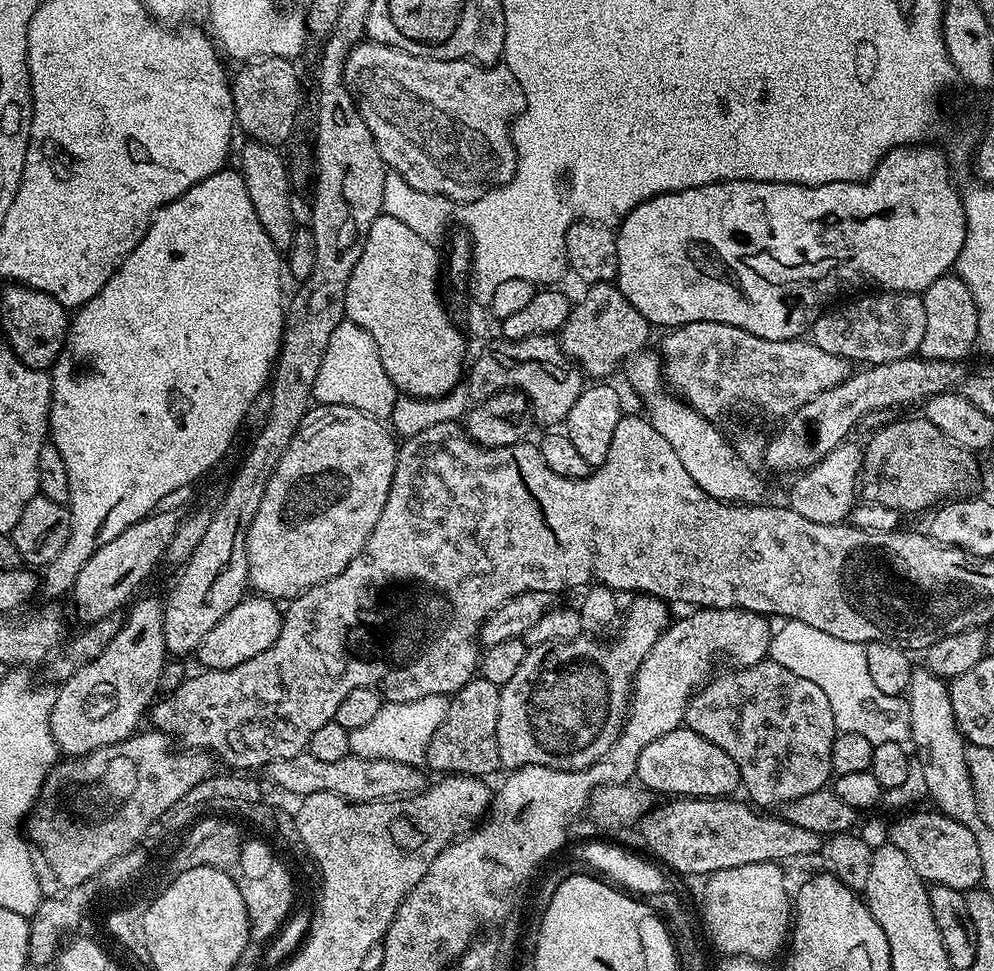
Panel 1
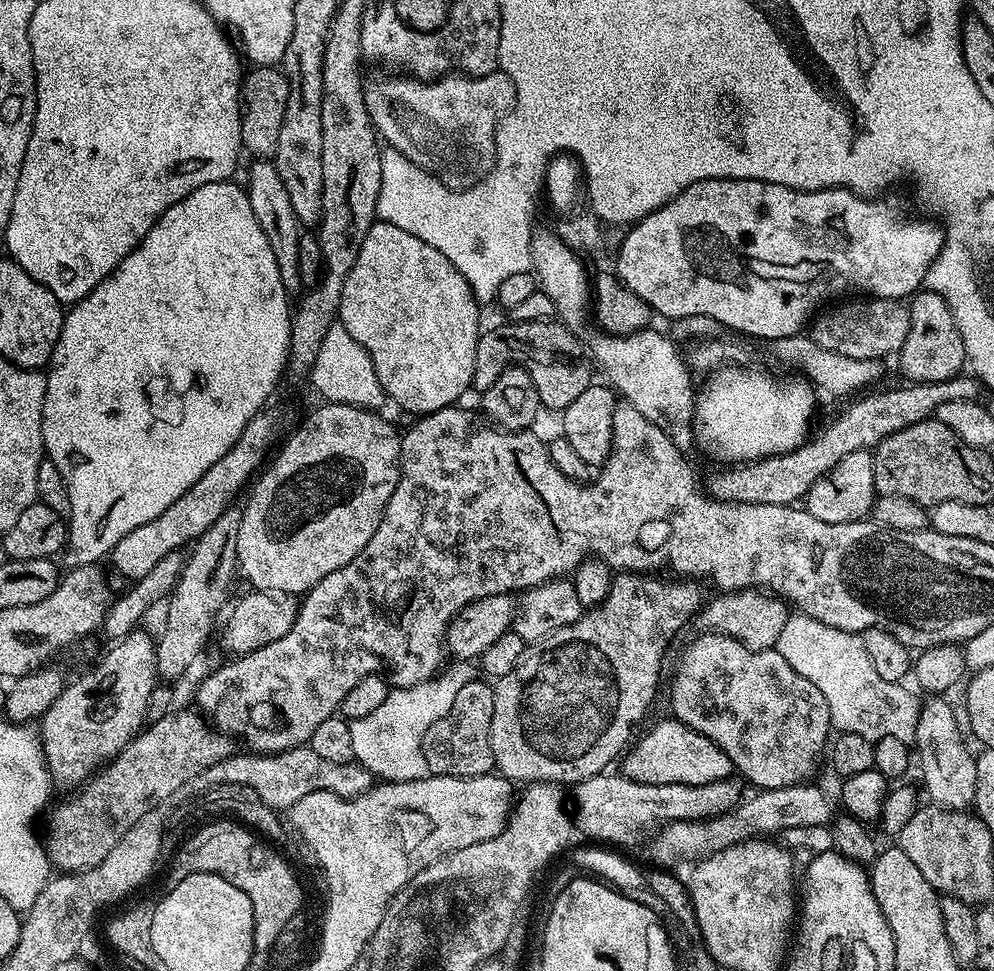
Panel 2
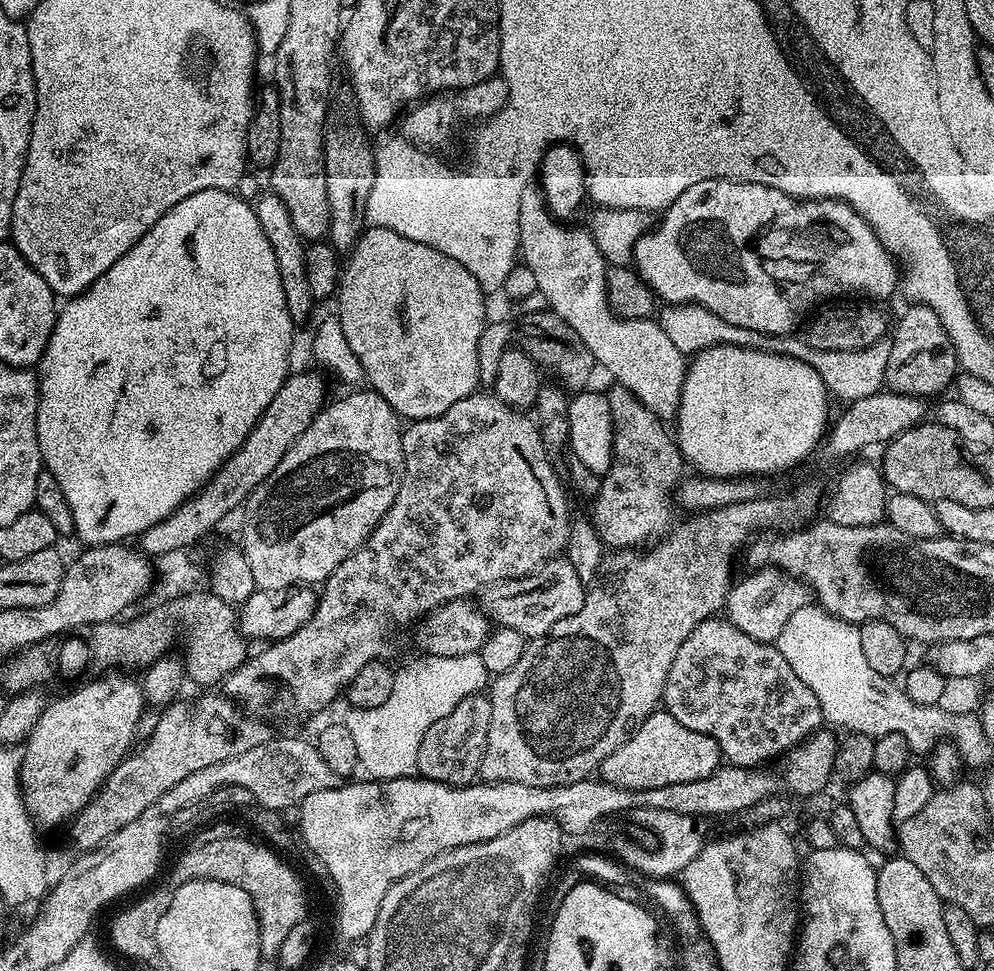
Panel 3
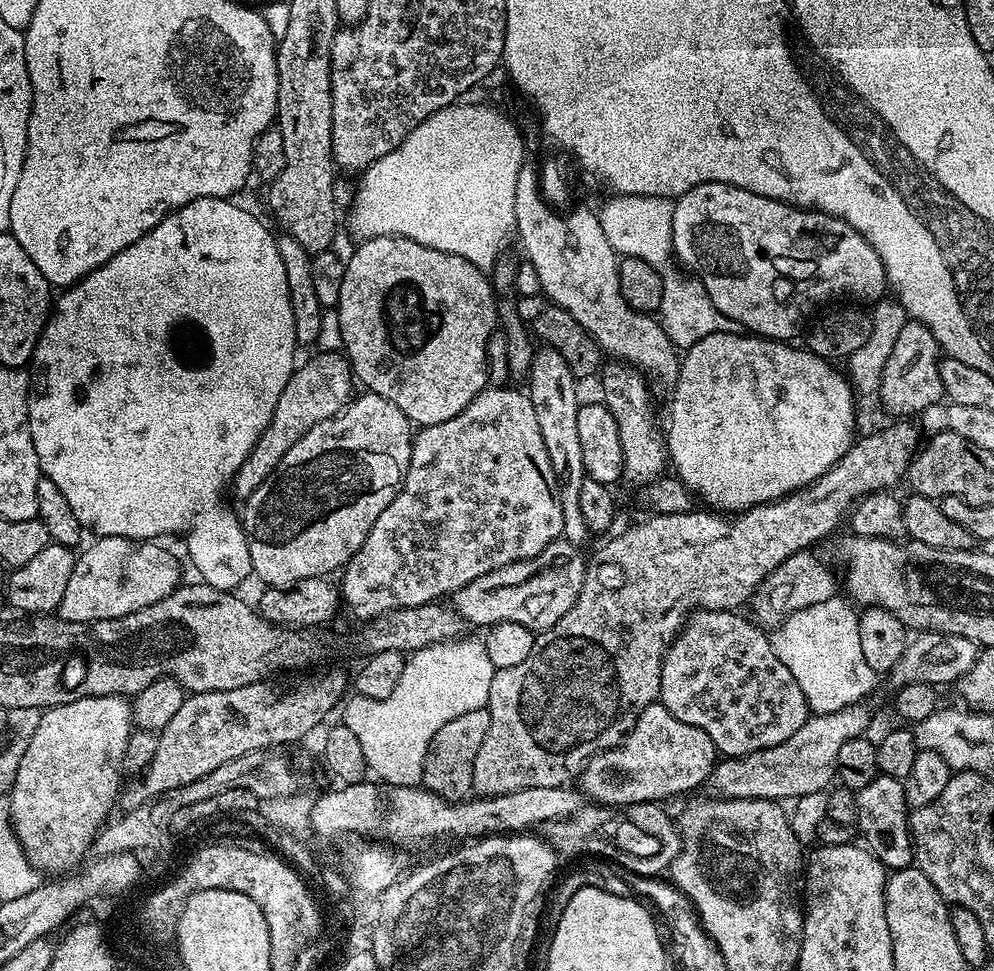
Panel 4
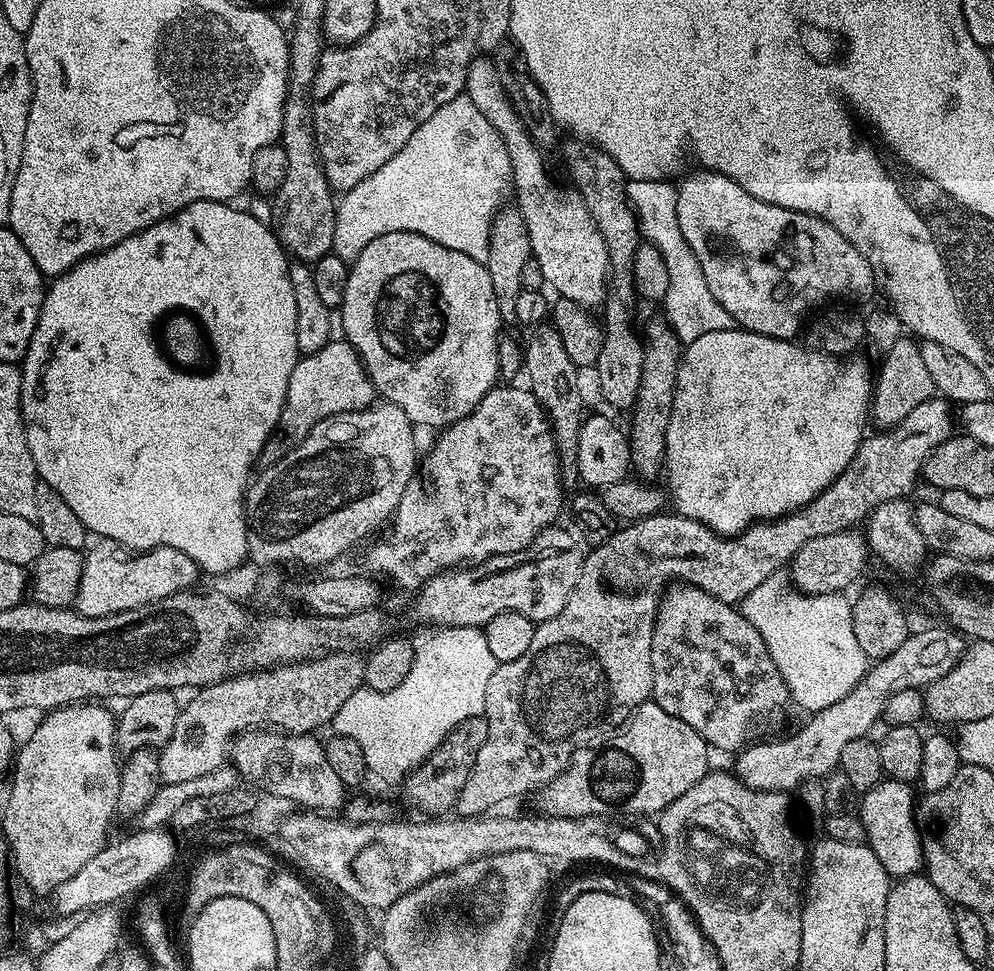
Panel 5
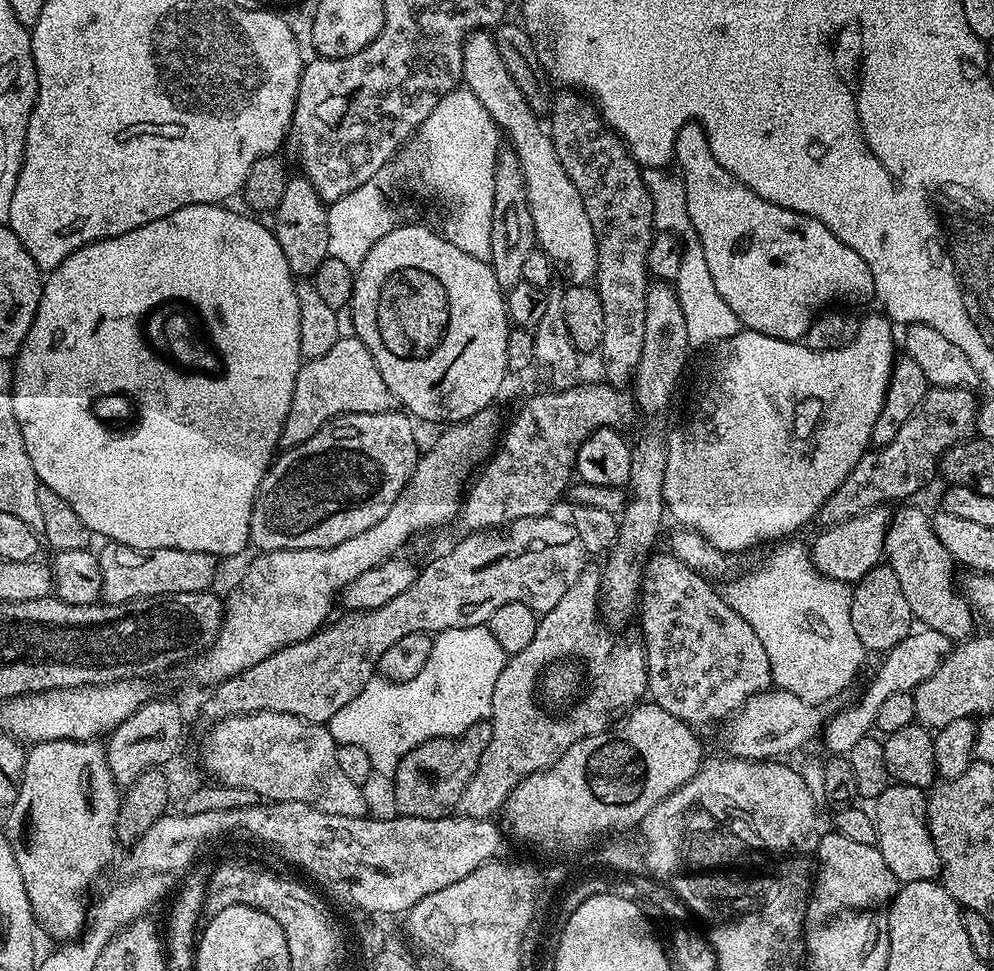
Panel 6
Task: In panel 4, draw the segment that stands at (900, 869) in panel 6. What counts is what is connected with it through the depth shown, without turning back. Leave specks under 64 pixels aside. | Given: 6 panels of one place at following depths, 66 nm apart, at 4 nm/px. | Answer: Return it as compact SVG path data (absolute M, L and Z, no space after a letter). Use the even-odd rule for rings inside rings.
M877 774L870 786L862 786L856 792L858 818L855 827L864 835L863 843L885 869L907 868L913 863L912 831L908 828L910 807L904 793L903 780Z

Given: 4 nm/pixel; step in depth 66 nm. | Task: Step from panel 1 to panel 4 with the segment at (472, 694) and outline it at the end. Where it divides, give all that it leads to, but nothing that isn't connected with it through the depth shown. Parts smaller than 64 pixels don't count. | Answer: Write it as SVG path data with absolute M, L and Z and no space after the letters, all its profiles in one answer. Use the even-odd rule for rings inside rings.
M487 707L475 708L442 726L428 747L424 759L423 787L429 792L438 794L444 800L459 802L472 792L474 778L474 758L478 758L478 749L482 746L482 738L486 738L486 730L490 730L490 714Z

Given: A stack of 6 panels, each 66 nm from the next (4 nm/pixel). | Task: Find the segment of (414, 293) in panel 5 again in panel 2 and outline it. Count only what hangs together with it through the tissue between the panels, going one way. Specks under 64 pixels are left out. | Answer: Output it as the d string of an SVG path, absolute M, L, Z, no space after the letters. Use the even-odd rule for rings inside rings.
M377 219L362 241L354 270L346 274L338 322L370 354L385 397L408 412L427 414L453 407L459 401L456 399L471 386L472 379L477 379L476 343L482 335L480 312L476 295L446 254L434 250L434 246L426 246L422 238L414 238L414 234L406 234L406 230Z

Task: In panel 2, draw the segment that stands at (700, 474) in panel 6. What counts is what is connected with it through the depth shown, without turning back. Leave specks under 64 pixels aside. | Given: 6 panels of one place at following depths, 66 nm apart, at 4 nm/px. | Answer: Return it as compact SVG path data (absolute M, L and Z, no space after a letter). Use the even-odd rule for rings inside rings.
M725 366L715 369L707 373L704 385L699 385L696 397L696 419L694 421L694 436L697 441L704 440L704 444L708 448L713 448L718 455L724 460L732 460L728 462L751 462L759 460L766 456L780 456L783 452L793 452L795 448L799 448L805 440L809 439L808 423L812 420L812 407L816 404L817 393L814 391L813 385L807 379L804 380L779 380L776 376L771 376L768 372L763 372L760 368L752 368L753 366Z

